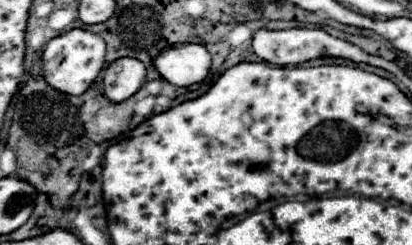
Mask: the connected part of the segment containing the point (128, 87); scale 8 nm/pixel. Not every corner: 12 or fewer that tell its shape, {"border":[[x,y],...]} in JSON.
{"border":[[133,57],[113,61],[103,75],[107,99],[129,99],[145,67]]}

